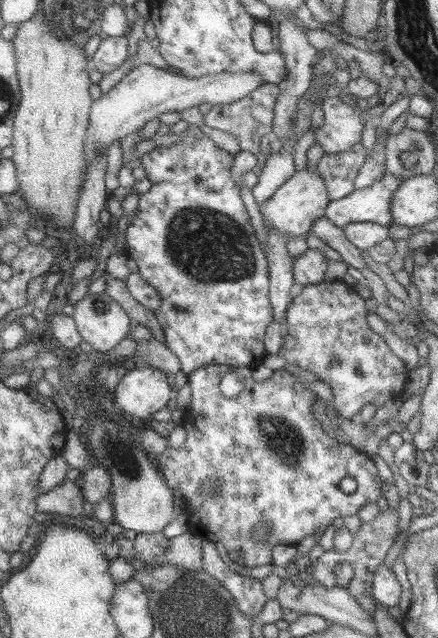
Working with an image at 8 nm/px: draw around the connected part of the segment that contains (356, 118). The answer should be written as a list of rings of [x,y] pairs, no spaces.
[[[326,97],[321,104],[322,124],[312,126],[313,143],[324,151],[323,155],[341,154],[353,148],[364,128],[361,107],[352,107],[337,97]]]

